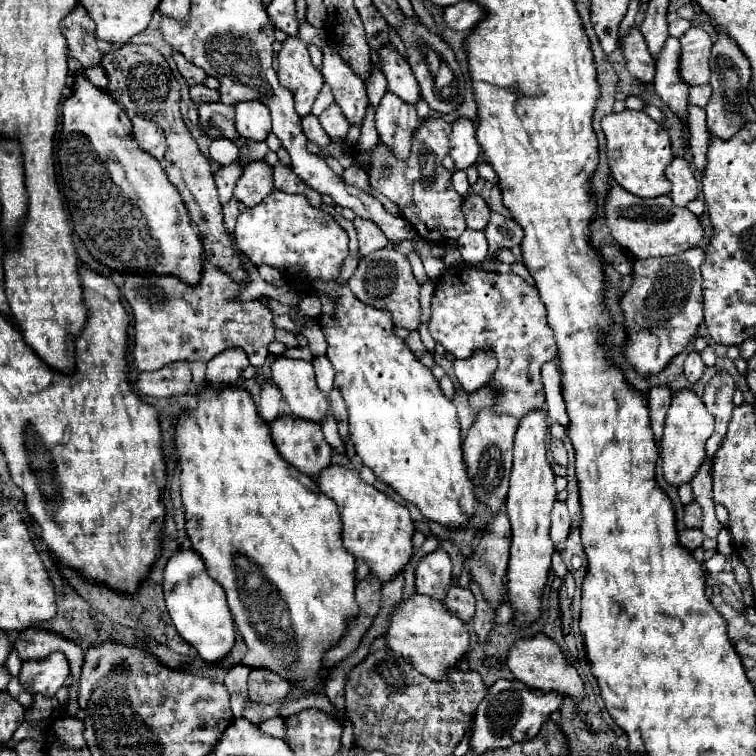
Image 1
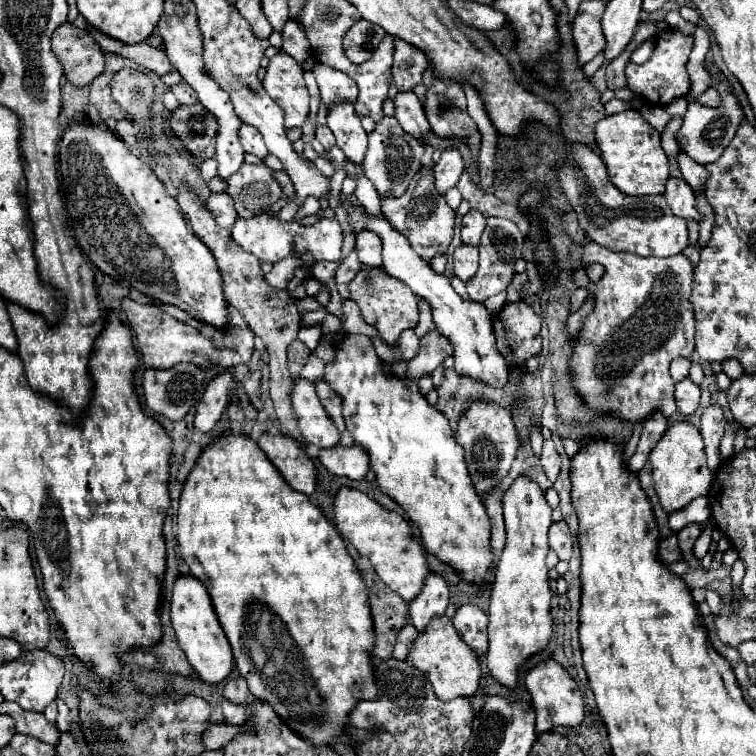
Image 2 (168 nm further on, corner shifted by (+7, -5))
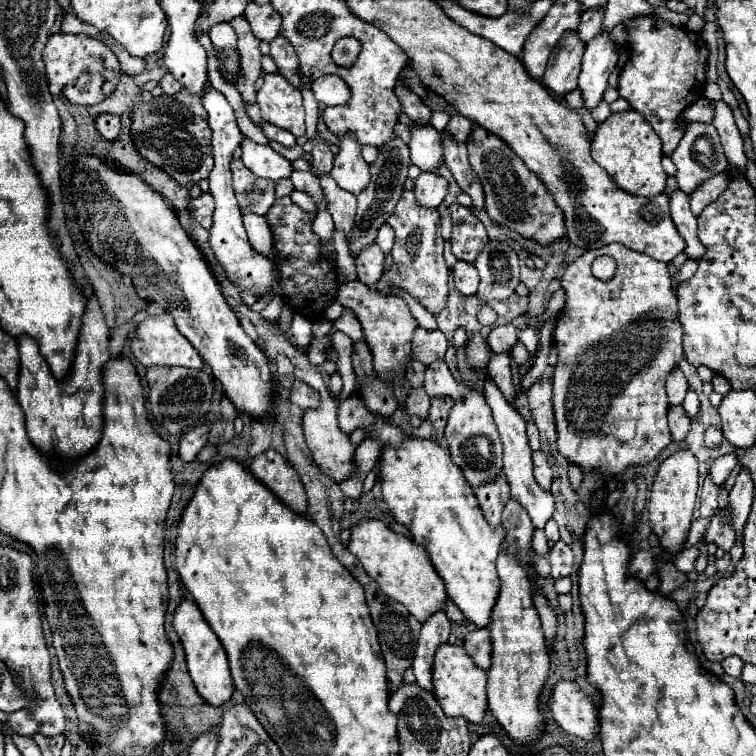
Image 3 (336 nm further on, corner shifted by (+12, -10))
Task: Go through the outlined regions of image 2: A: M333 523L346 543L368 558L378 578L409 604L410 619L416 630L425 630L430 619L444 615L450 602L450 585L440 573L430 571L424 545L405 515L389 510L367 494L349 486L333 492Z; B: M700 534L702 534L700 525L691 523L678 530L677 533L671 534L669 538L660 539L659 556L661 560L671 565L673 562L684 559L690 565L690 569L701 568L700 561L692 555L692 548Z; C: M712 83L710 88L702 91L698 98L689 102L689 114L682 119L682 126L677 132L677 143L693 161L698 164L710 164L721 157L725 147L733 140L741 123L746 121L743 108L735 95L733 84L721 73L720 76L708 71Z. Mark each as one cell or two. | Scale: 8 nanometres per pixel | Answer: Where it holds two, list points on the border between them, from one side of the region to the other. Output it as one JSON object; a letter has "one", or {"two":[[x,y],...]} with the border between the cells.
{"A":{"two":[[429,570],[423,579],[418,593],[407,602]]},"B":{"two":[[676,533],[677,544],[681,550],[682,558]]},"C":{"two":[[710,87],[717,91],[720,99],[716,106],[705,105],[695,101]]}}

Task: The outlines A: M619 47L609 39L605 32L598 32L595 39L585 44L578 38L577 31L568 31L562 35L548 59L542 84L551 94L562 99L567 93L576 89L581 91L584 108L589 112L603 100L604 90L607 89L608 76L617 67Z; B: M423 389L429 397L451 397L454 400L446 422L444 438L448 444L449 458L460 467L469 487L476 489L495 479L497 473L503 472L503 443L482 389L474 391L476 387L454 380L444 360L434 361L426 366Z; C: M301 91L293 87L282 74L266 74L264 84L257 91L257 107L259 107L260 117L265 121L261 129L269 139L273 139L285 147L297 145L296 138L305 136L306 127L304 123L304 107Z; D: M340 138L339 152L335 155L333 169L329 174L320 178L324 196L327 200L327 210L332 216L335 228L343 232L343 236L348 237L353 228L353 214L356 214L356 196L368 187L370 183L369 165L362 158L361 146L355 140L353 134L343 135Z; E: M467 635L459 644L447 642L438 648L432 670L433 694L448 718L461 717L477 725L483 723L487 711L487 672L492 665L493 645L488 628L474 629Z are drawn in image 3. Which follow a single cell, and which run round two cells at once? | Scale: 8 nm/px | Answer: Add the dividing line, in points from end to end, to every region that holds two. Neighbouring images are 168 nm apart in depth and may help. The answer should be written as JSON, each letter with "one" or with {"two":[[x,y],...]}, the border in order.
{"A":{"two":[[586,44],[584,52],[580,57],[580,70],[576,77],[577,88]]},"B":"one","C":{"two":[[265,122],[271,122],[275,126],[287,130],[295,138]]},"D":{"two":[[328,174],[338,186],[355,196]]},"E":{"two":[[460,642],[465,652],[487,671]]}}

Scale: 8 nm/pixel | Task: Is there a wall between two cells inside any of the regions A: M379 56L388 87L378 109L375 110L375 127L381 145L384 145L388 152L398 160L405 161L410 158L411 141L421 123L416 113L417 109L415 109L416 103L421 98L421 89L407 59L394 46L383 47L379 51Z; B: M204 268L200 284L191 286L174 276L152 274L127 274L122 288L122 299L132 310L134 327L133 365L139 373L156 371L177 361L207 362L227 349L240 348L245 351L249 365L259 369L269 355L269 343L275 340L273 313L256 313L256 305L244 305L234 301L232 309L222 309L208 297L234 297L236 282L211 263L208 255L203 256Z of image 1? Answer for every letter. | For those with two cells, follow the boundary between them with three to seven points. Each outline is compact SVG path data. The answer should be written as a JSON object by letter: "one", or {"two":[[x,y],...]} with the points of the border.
{"A":{"two":[[387,91],[389,90],[414,106]]},"B":"one"}

